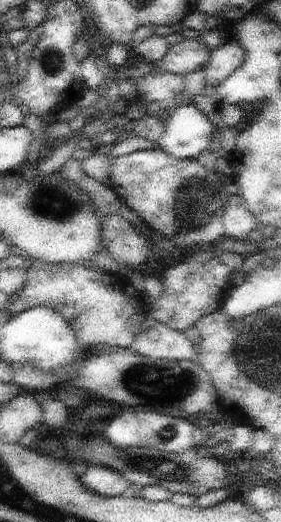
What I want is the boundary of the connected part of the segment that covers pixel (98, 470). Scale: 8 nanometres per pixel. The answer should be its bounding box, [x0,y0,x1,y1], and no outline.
[80,465,132,496]

